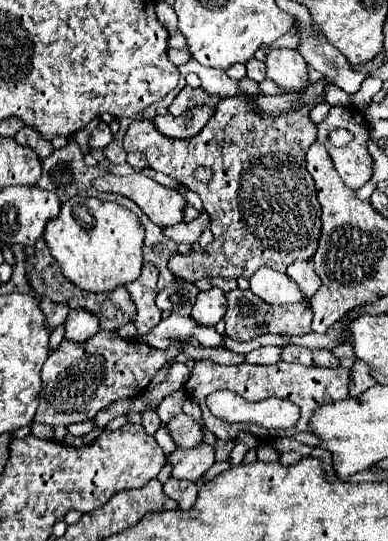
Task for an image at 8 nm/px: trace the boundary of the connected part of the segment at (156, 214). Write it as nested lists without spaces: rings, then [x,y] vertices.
[[[133,173],[127,177],[103,175],[93,179],[91,185],[97,191],[117,193],[135,201],[139,209],[159,227],[169,227],[183,221],[185,199],[179,189],[167,189],[141,173]]]

